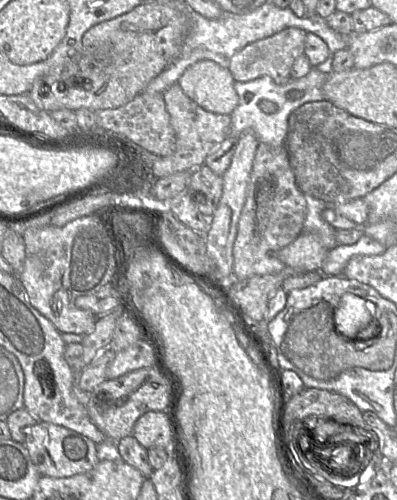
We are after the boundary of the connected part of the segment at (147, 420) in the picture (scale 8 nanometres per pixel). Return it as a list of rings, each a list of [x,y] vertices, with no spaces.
[[[149,411],[136,421],[132,436],[145,449],[172,449],[173,431],[164,411]]]

